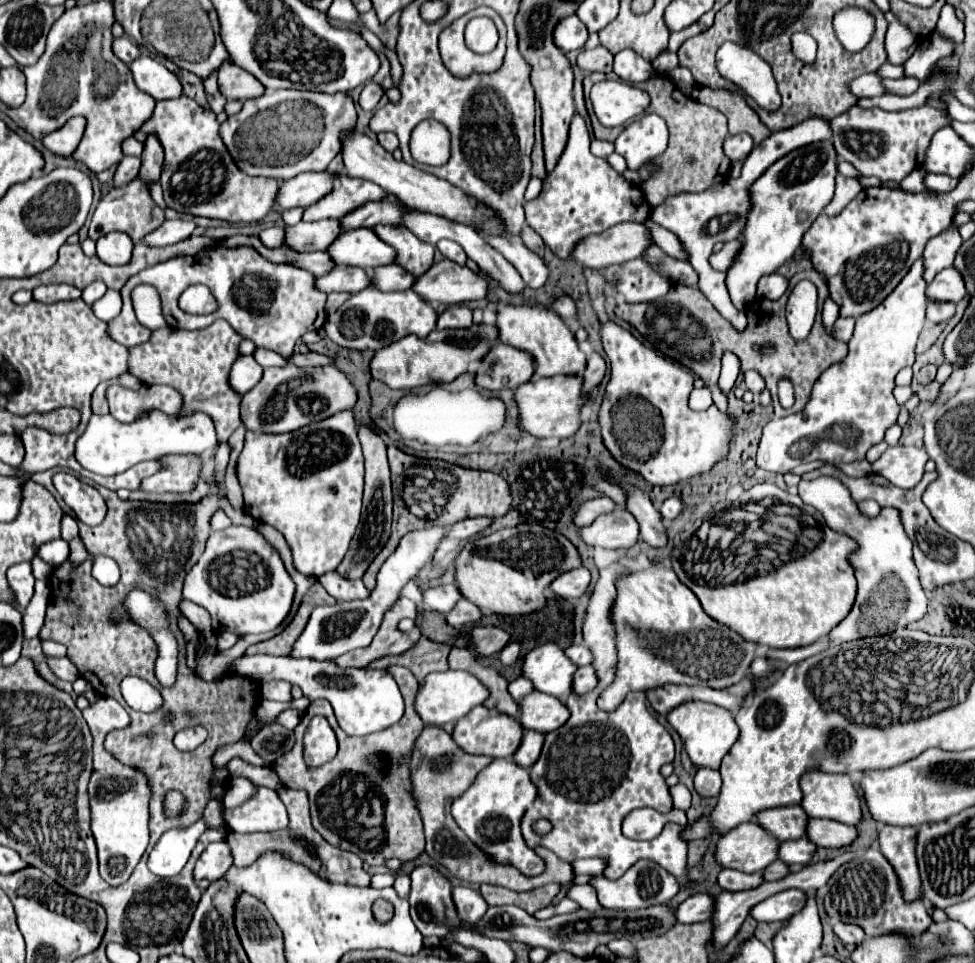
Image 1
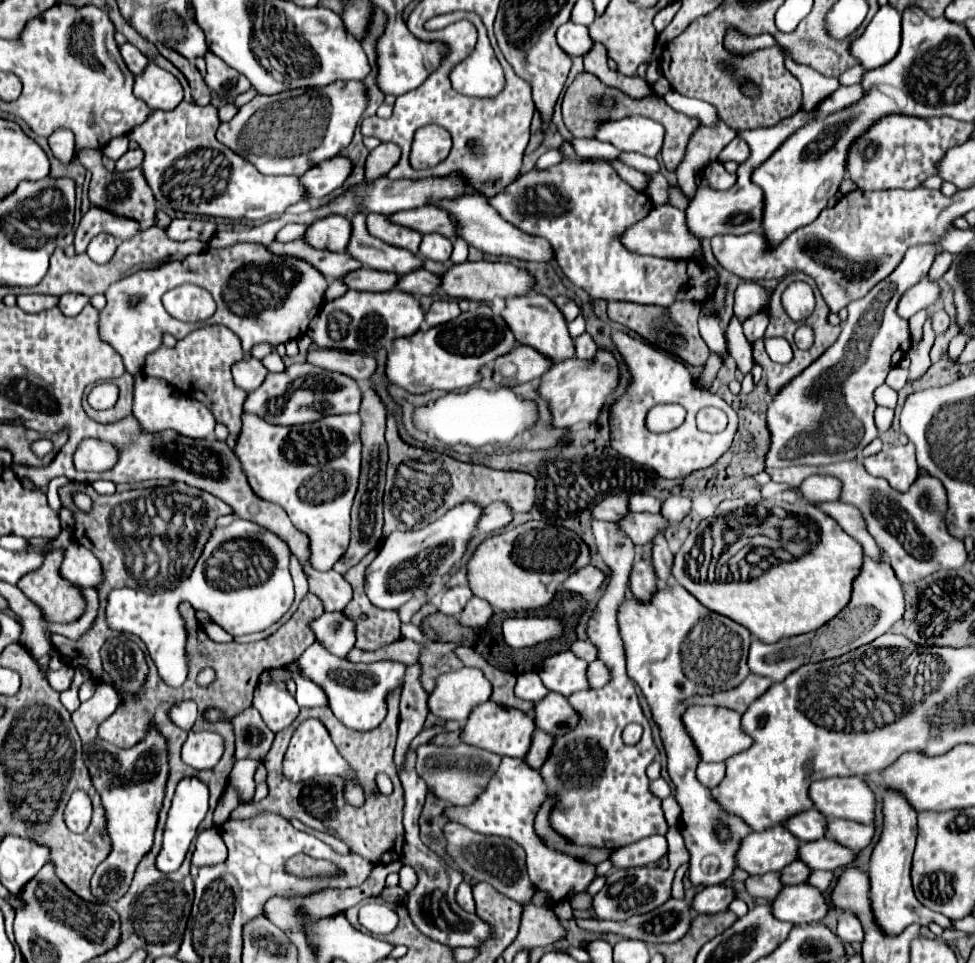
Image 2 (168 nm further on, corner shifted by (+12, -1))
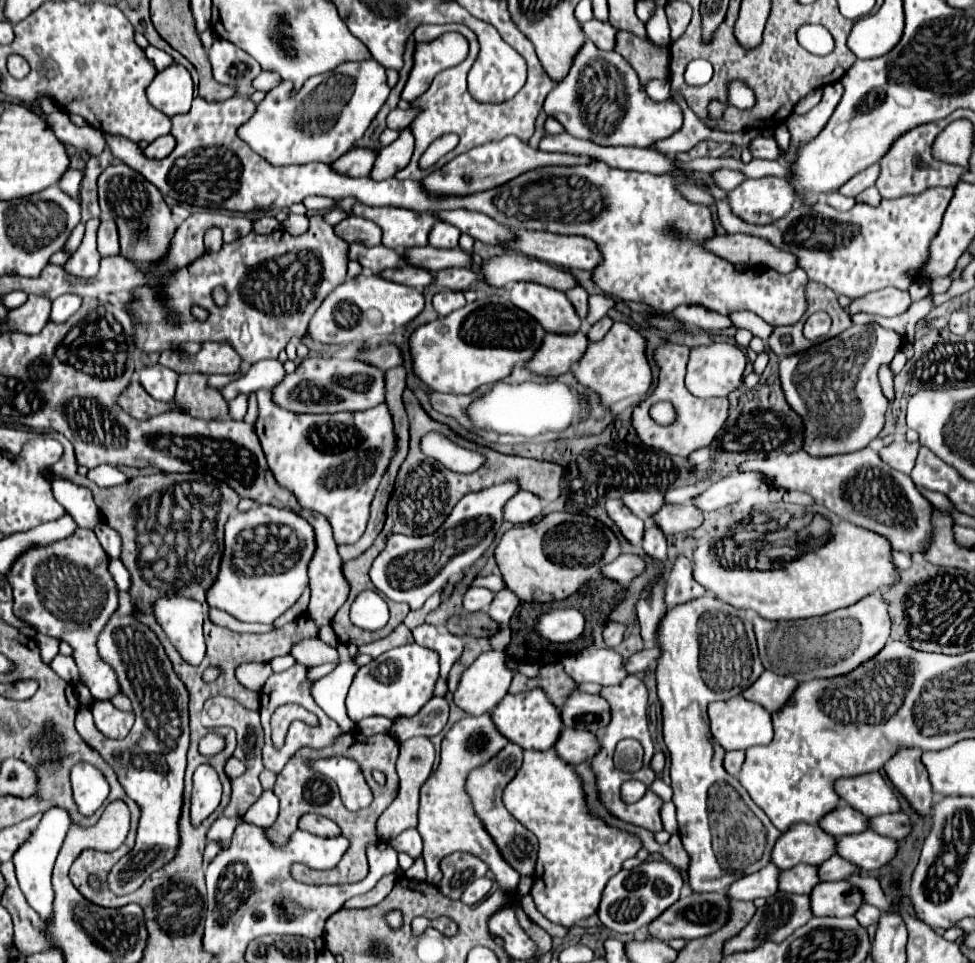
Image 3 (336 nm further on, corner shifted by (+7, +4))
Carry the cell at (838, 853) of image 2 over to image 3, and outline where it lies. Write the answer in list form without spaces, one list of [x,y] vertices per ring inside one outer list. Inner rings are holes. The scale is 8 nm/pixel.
[[[873,831],[843,835],[835,841],[835,853],[861,871],[883,867],[895,855],[895,849],[897,841]]]

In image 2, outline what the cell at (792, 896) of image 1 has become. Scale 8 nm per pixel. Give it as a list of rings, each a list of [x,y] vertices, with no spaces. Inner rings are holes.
[[[798,884],[786,886],[778,898],[772,902],[774,916],[778,920],[800,924],[814,924],[828,916],[830,904],[826,894],[822,894],[812,884]]]

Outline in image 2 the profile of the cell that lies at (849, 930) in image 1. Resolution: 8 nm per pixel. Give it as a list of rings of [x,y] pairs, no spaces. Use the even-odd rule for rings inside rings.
[[[846,912],[846,914],[838,920],[838,930],[836,930],[836,934],[838,934],[844,942],[848,942],[848,944],[858,944],[858,942],[864,940],[864,928],[862,928],[858,916],[852,914],[852,912]]]

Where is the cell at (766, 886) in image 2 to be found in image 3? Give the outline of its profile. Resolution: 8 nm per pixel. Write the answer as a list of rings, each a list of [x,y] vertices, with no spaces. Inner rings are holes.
[[[797,865],[779,873],[779,891],[787,893],[809,893],[819,883],[815,865]]]

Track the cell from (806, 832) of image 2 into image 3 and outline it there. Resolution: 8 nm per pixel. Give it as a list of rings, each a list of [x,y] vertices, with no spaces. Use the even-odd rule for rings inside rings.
[[[841,803],[835,811],[821,817],[819,827],[833,837],[841,837],[841,835],[849,835],[849,833],[861,833],[867,829],[867,817],[857,813],[849,805]]]

